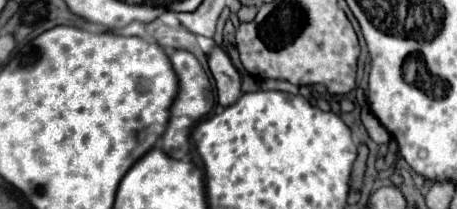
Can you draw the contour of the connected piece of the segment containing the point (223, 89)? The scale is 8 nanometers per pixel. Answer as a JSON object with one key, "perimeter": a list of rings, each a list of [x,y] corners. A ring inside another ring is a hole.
{"perimeter":[[[215,47],[209,53],[209,69],[217,83],[219,105],[229,107],[229,105],[237,103],[237,99],[241,97],[241,75],[233,67],[229,55],[221,47]]]}

